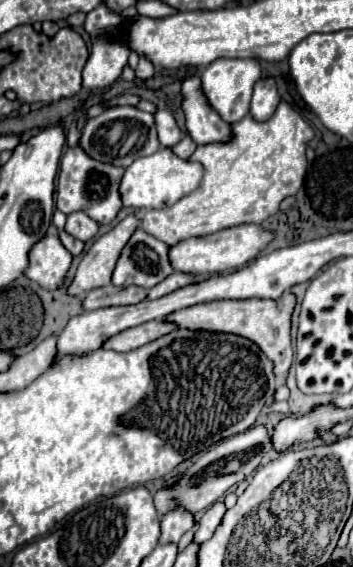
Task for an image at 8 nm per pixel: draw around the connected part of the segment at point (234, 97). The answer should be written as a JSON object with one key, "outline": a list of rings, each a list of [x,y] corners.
{"outline":[[[219,58],[205,68],[205,72],[201,74],[201,84],[203,84],[203,92],[209,104],[219,112],[219,116],[225,122],[233,124],[249,112],[249,100],[253,94],[253,86],[259,78],[261,78],[261,66],[257,58],[237,58],[237,60]]]}

